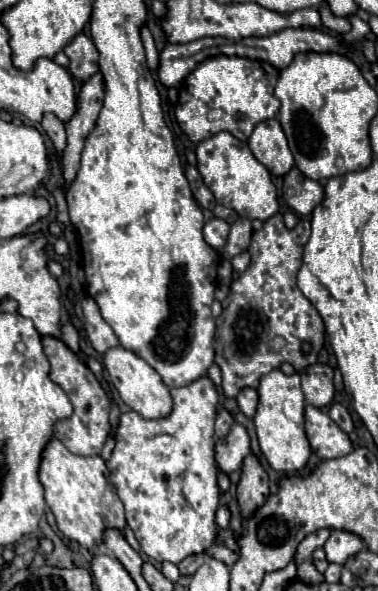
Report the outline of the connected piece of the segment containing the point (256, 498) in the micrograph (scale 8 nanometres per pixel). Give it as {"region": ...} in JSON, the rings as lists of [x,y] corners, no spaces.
{"region":[[[248,455],[242,463],[242,477],[238,481],[238,503],[242,517],[250,517],[268,499],[268,473],[256,455]]]}

